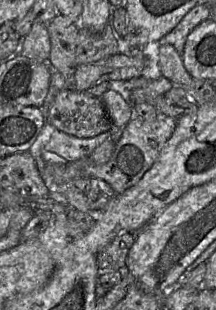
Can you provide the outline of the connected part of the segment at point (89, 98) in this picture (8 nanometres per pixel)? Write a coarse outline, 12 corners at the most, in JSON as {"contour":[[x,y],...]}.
{"contour":[[59,91],[48,122],[79,138],[114,126],[101,97]]}

